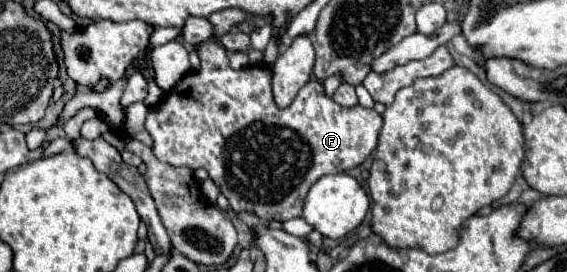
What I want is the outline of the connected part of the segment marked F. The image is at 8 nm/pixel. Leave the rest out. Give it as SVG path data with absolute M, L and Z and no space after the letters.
M217 40L201 44L199 58L201 70L183 76L165 100L151 108L145 128L153 136L153 152L161 162L171 166L205 168L235 212L245 210L263 220L279 222L297 218L303 212L303 200L315 180L325 174L337 174L359 166L379 142L379 130L383 126L381 114L359 104L353 108L339 106L325 96L323 84L317 80L309 80L293 104L279 110L271 100L271 72L267 66L231 70L227 50Z

